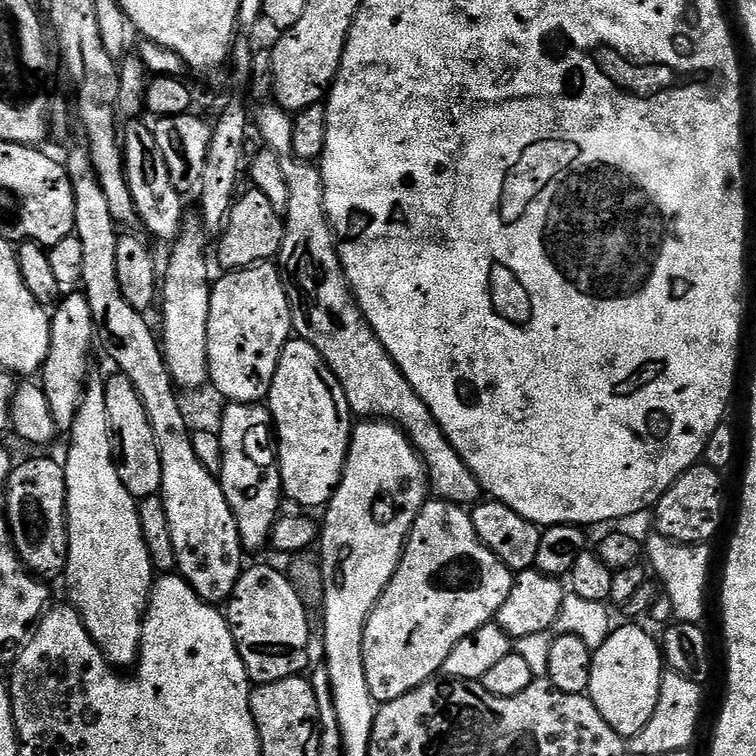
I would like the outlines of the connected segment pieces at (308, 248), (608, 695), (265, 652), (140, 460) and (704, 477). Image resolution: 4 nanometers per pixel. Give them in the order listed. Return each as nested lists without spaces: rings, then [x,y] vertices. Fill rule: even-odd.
[[[272,102],[257,108],[260,109],[256,112],[256,128],[260,131],[261,138],[264,139],[263,147],[280,157],[282,178],[286,178],[288,210],[282,216],[283,236],[278,253],[278,267],[290,302],[295,335],[299,339],[310,342],[310,346],[318,350],[318,354],[328,367],[331,379],[335,381],[342,393],[342,400],[347,411],[349,408],[354,415],[360,416],[356,418],[375,418],[391,422],[408,437],[408,441],[416,449],[426,469],[427,483],[431,491],[432,488],[436,491],[433,493],[439,499],[461,506],[475,505],[482,496],[480,484],[472,477],[472,472],[464,465],[452,443],[445,438],[444,431],[438,426],[438,422],[432,417],[430,410],[422,402],[422,398],[418,398],[410,382],[406,382],[406,378],[400,373],[400,367],[389,358],[382,342],[372,333],[368,321],[360,313],[360,307],[357,306],[352,289],[348,286],[348,279],[344,277],[344,271],[336,253],[336,240],[324,214],[324,183],[320,180],[319,167],[306,160],[297,160],[292,155],[292,116]]]
[[[624,622],[621,626],[613,627],[602,646],[594,649],[592,665],[588,678],[587,699],[590,698],[591,707],[614,729],[619,736],[631,738],[637,736],[643,728],[652,720],[656,707],[660,701],[660,683],[666,675],[666,663],[662,655],[661,645],[657,637],[652,637],[644,628],[639,628],[639,623]]]
[[[256,564],[253,568],[245,567],[232,595],[226,601],[226,615],[232,637],[236,643],[238,654],[248,671],[249,681],[257,685],[278,682],[282,678],[299,676],[308,664],[308,616],[304,613],[306,601],[300,594],[300,589],[276,568],[268,564]]]
[[[113,374],[107,377],[104,393],[108,426],[112,433],[112,463],[118,470],[122,486],[126,486],[128,493],[135,496],[137,501],[157,495],[162,482],[162,462],[154,442],[154,430],[150,430],[150,418],[146,418],[146,410],[134,386],[125,376]]]
[[[693,466],[686,469],[666,491],[659,493],[654,504],[655,531],[666,539],[673,540],[675,544],[702,544],[711,541],[711,536],[719,530],[720,523],[724,520],[724,496],[720,493],[720,476],[721,473],[717,469],[707,466]]]

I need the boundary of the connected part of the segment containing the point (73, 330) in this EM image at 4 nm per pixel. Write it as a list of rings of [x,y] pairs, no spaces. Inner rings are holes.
[[[68,294],[60,305],[55,305],[51,313],[50,350],[42,369],[42,387],[57,429],[71,429],[80,398],[84,395],[84,386],[88,373],[88,351],[94,348],[94,329],[88,300],[83,294]]]

